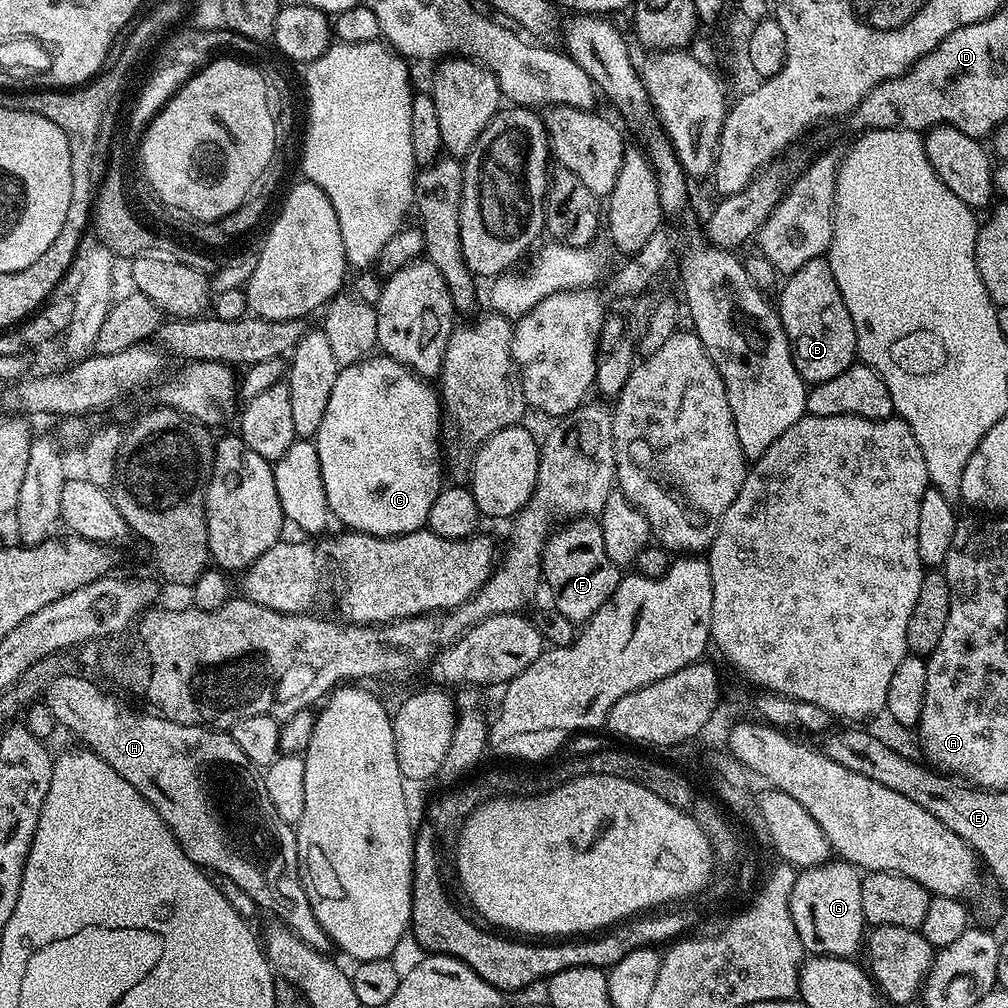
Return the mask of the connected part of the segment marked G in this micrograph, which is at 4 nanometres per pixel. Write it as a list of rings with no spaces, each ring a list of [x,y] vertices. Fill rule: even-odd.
[[[839,858],[829,859],[823,864],[814,866],[813,868],[803,869],[797,875],[796,881],[794,882],[794,890],[790,894],[790,914],[794,918],[794,926],[798,930],[798,938],[802,942],[805,953],[811,954],[813,956],[843,956],[845,958],[855,957],[856,951],[861,951],[862,945],[866,940],[866,921],[864,919],[864,914],[862,912],[862,886],[860,881],[862,879],[861,869],[857,868],[855,864],[848,863],[847,860],[841,860]]]

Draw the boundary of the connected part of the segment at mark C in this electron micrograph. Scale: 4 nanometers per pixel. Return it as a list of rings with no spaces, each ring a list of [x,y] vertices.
[[[373,354],[366,360],[340,369],[338,382],[334,382],[334,394],[330,394],[330,402],[326,402],[326,415],[322,418],[322,426],[318,426],[314,443],[318,450],[318,462],[322,462],[322,486],[326,486],[329,513],[335,519],[337,516],[345,529],[365,532],[368,536],[401,536],[419,532],[427,525],[430,506],[434,506],[434,498],[438,498],[442,487],[441,397],[437,389],[428,384],[431,383],[410,371],[405,364],[383,354]]]

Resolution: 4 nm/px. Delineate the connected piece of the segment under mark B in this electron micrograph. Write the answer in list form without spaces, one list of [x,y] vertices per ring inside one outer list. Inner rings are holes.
[[[827,259],[806,262],[789,275],[783,284],[779,289],[778,311],[792,347],[792,357],[798,374],[809,386],[838,378],[842,370],[857,363],[856,335],[850,310],[846,310],[846,302],[842,302],[842,290],[838,290],[838,282],[834,282],[834,274]]]

